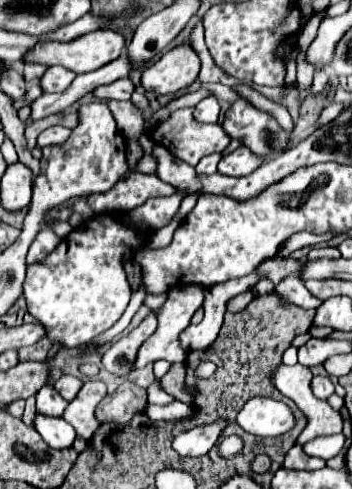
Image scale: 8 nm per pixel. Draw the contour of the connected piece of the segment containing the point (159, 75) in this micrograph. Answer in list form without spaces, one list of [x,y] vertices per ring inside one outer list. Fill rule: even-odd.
[[[190,43],[166,51],[156,63],[144,69],[142,87],[158,95],[182,93],[200,73],[200,59]]]

